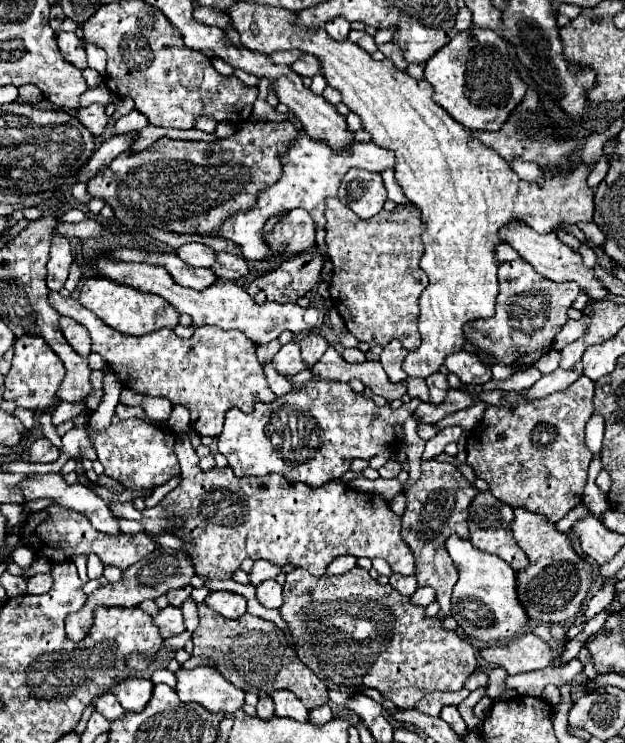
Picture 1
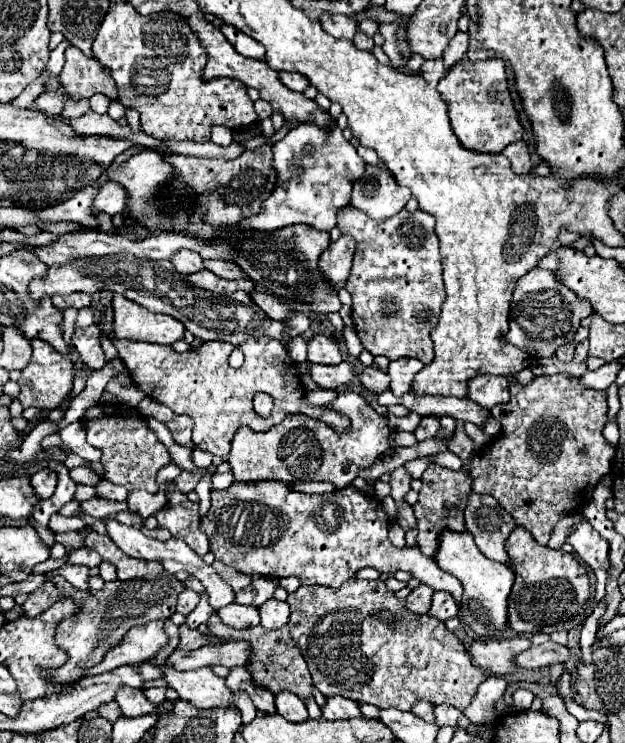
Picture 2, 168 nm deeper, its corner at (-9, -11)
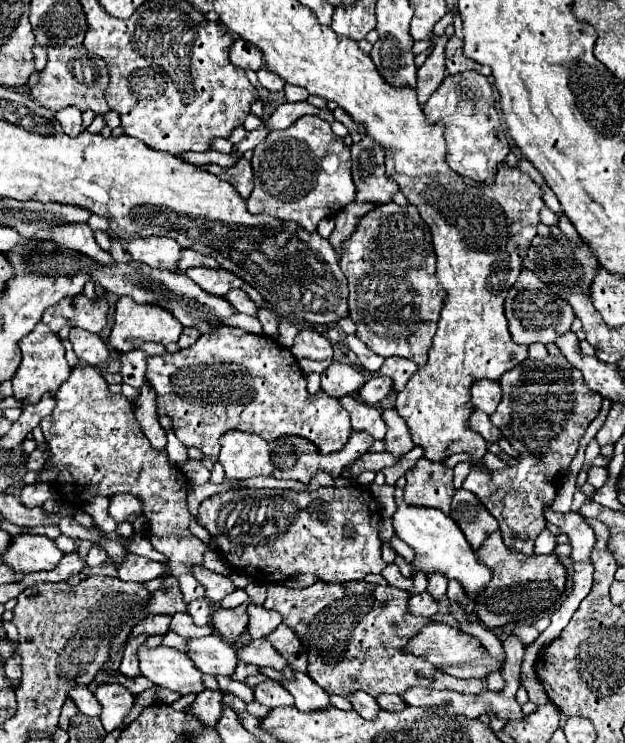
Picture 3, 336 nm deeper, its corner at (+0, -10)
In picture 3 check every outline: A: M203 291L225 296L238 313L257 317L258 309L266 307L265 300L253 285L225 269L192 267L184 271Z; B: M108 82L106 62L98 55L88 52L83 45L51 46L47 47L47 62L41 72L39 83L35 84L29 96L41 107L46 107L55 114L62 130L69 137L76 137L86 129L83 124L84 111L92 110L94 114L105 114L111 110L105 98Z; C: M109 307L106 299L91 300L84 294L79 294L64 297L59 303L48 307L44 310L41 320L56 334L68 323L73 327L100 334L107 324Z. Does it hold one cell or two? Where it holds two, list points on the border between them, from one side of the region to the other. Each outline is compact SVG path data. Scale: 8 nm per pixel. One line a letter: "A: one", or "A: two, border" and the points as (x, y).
A: two, border (224, 295), (233, 288), (240, 289), (258, 308)
B: two, border (82, 112), (75, 106), (70, 105), (54, 113)
C: one

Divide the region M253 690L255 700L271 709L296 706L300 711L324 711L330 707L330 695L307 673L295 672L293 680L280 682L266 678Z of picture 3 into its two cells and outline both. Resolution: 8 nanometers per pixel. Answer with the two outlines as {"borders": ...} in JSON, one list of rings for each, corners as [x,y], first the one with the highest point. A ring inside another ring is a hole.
{"borders":[[[[295,672],[293,680],[281,680],[279,683],[292,694],[300,711],[324,711],[330,707],[330,695],[307,673]]],[[[266,678],[262,683],[255,685],[253,690],[255,700],[271,709],[295,706],[292,694],[282,684],[278,681],[273,681],[271,678]]]]}

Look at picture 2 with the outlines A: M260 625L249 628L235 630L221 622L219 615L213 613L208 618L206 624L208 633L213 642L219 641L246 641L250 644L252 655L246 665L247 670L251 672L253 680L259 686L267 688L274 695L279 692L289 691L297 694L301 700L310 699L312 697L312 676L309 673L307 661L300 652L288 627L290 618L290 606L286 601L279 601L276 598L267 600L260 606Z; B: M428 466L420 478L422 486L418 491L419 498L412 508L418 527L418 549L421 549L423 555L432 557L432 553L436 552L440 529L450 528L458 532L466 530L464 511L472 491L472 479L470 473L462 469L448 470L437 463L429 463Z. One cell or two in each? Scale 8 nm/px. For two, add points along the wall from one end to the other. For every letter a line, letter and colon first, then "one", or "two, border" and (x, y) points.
A: two, border (259, 625), (267, 629), (287, 625)
B: one

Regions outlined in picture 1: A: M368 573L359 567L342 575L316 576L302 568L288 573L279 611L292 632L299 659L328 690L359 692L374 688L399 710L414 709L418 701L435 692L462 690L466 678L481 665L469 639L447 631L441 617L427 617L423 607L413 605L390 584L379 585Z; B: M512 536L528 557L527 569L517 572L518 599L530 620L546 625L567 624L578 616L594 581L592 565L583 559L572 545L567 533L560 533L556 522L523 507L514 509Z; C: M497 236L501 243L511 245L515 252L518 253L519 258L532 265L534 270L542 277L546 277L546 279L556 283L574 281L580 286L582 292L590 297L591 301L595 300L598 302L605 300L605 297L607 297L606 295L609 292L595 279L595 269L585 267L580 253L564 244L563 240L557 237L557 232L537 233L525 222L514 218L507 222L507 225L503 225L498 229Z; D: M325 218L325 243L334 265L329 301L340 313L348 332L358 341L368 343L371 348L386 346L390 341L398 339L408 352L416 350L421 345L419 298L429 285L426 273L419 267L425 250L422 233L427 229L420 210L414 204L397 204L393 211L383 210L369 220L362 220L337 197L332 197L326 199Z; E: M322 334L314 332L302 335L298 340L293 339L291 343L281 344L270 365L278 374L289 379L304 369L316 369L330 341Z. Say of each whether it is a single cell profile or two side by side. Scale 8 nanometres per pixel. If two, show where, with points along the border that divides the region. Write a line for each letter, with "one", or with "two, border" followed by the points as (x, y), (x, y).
A: one
B: one
C: one
D: one
E: two, border (298, 340), (300, 358), (307, 367)

